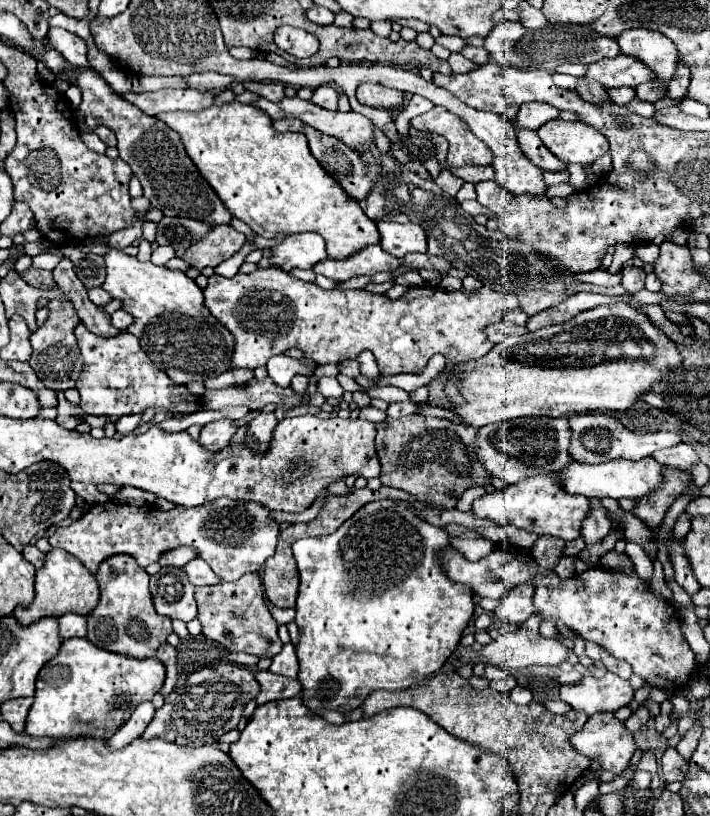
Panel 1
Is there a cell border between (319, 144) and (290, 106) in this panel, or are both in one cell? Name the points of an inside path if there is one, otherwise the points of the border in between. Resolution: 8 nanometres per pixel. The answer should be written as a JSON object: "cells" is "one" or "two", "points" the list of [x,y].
{"cells":"two","points":[[273,121],[285,118],[300,120],[302,123],[310,125],[310,127],[326,135],[337,137],[348,147],[356,150]]}

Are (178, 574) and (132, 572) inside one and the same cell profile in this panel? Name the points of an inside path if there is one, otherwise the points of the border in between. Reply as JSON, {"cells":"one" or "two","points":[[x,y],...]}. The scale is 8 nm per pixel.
{"cells":"two","points":[[151,577],[149,580],[149,590],[156,611],[160,615],[163,615],[164,617],[169,617],[171,620],[173,620]]}

